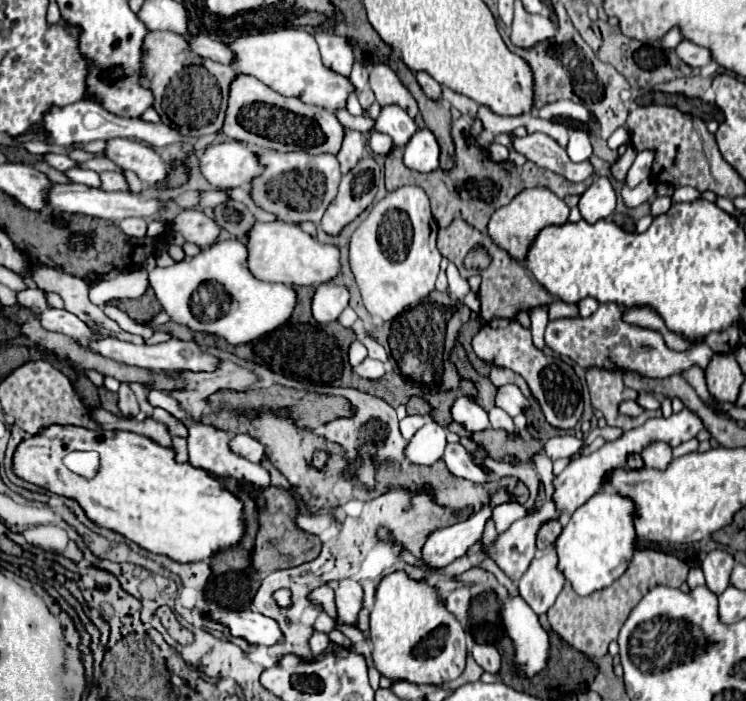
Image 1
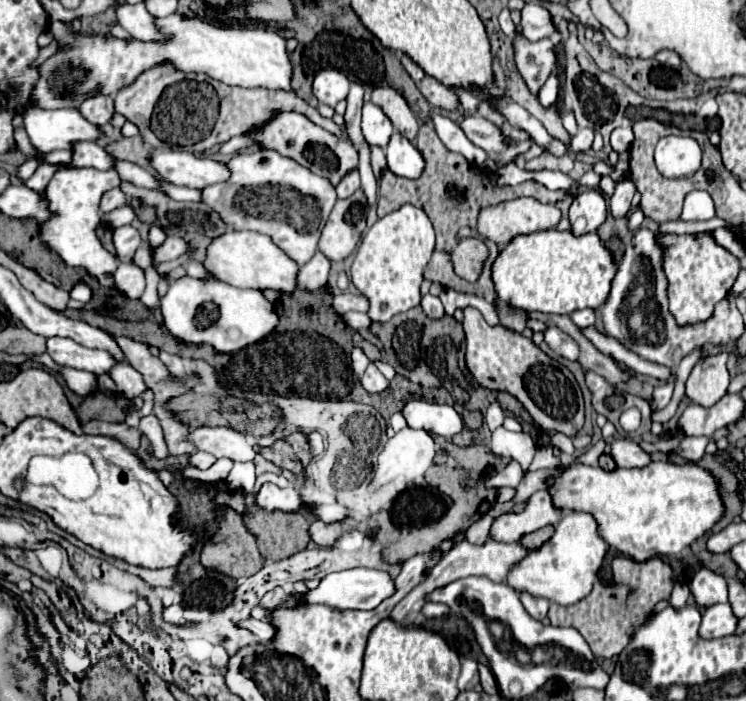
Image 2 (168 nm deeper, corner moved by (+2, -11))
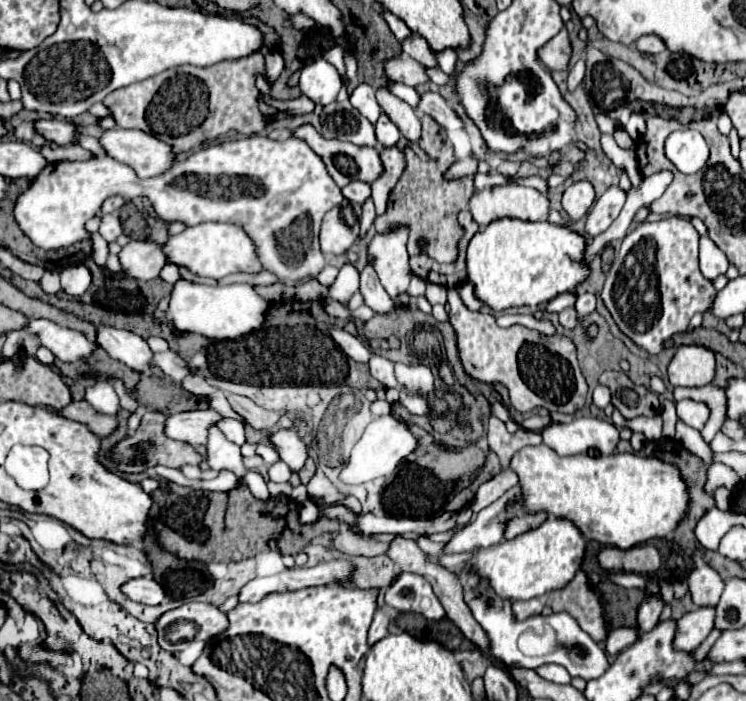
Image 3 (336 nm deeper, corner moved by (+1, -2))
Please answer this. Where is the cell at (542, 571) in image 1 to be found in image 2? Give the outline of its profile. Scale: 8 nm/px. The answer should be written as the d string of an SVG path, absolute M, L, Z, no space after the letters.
M520 593L520 601L524 605L524 609L536 619L536 621L542 621L550 609L550 601L548 599L534 599L534 595L530 593Z

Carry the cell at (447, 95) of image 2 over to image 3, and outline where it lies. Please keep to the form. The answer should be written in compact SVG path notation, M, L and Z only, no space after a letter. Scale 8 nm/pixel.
M407 54L387 58L387 62L383 62L383 68L385 68L385 74L389 80L403 82L407 86L417 86L417 84L423 84L429 80L423 66Z

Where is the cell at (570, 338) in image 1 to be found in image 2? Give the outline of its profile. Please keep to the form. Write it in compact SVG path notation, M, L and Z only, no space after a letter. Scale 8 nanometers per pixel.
M548 327L544 333L544 341L548 343L548 347L558 353L560 357L568 359L568 361L578 361L580 355L580 347L578 343L574 343L574 339L570 335L566 335L562 329L558 327Z

